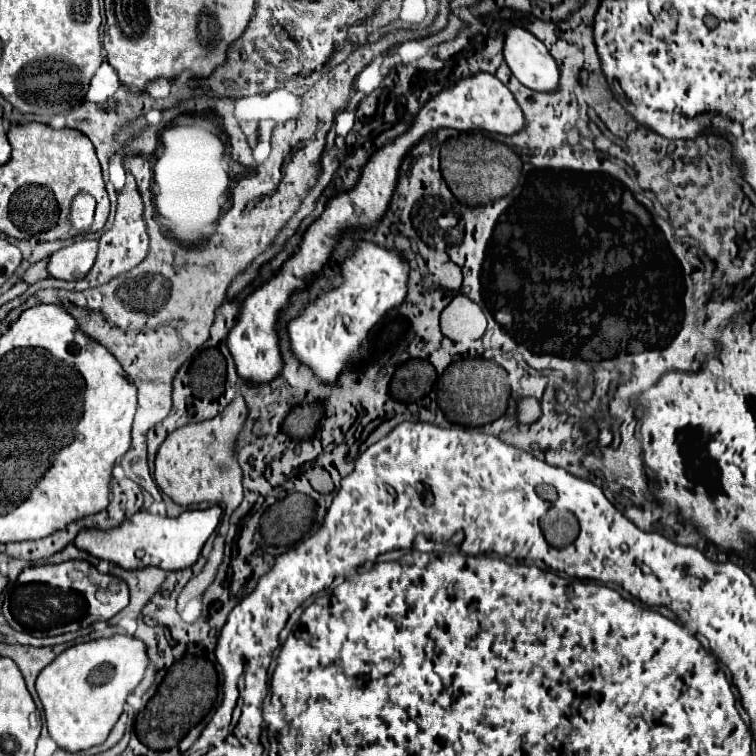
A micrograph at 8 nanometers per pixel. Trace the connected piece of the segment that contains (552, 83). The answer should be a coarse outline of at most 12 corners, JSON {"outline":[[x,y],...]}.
{"outline":[[521,26],[505,34],[503,56],[531,90],[553,92],[559,68]]}

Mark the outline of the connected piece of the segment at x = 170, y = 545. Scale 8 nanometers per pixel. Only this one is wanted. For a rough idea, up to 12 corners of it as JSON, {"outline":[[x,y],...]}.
{"outline":[[219,506],[177,518],[139,510],[81,530],[79,550],[127,570],[187,568]]}

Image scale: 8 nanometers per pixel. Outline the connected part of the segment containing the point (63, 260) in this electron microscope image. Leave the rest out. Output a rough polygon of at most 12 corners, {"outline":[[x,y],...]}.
{"outline":[[79,240],[49,260],[49,276],[83,278],[97,258],[97,240]]}

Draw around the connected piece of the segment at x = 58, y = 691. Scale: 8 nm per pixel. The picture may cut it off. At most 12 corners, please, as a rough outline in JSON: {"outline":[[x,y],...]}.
{"outline":[[133,636],[75,644],[37,678],[67,752],[107,740],[147,668]]}

